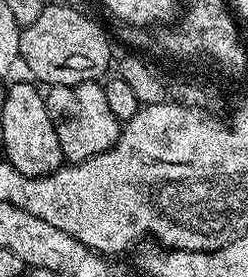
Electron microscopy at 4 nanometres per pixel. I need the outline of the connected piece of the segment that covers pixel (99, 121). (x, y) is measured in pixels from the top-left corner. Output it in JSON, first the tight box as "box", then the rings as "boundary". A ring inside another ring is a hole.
{"box":[44,81,122,162],"boundary":[[[84,81],[82,85],[55,85],[44,94],[44,98],[59,139],[61,156],[66,162],[86,161],[107,151],[117,142],[122,122],[111,115],[104,88],[97,81]]]}

